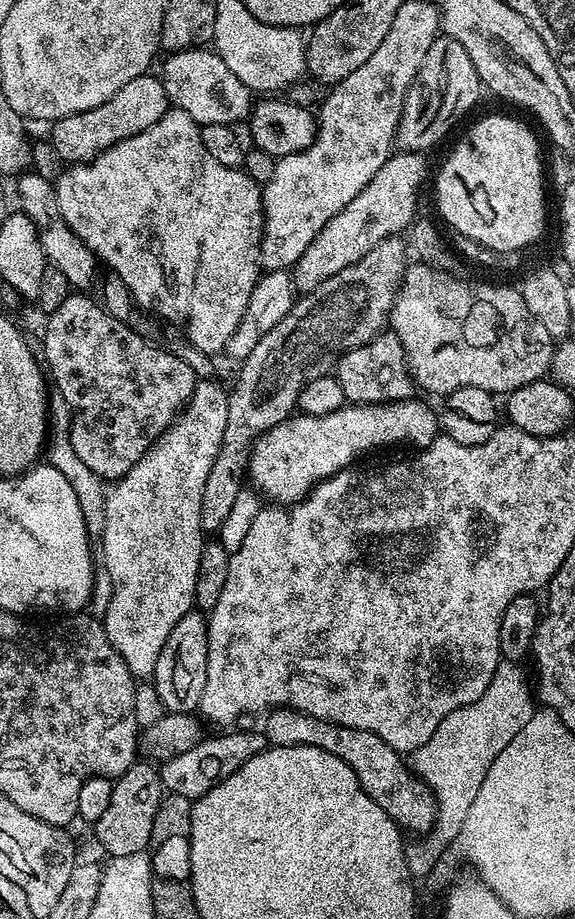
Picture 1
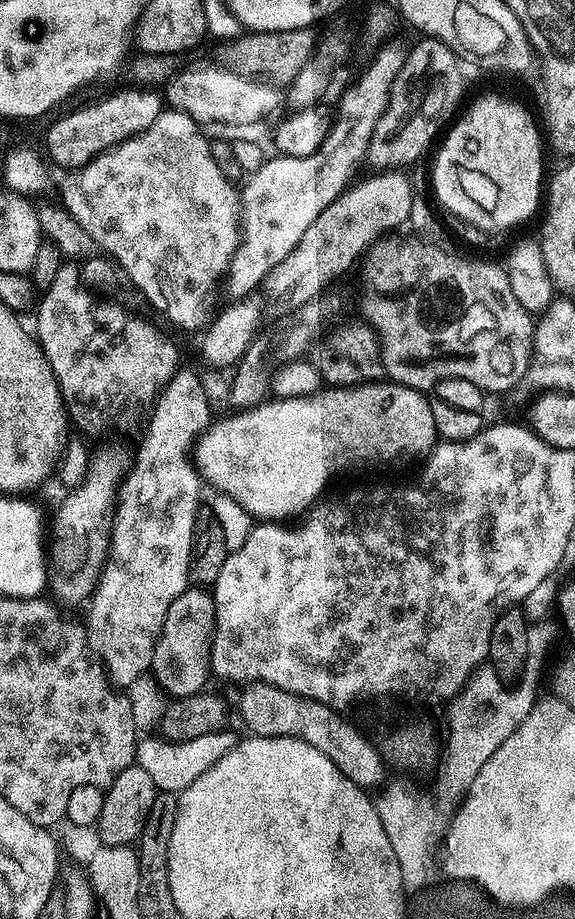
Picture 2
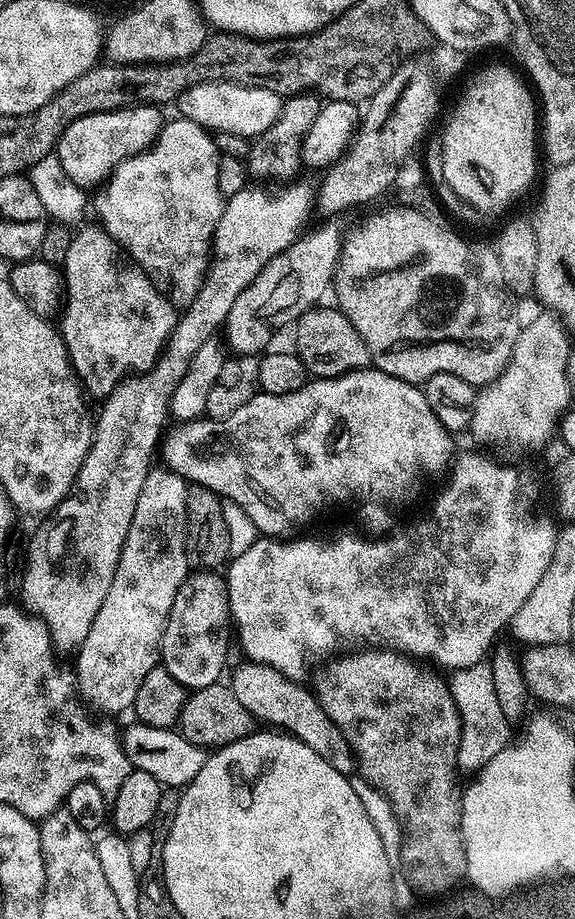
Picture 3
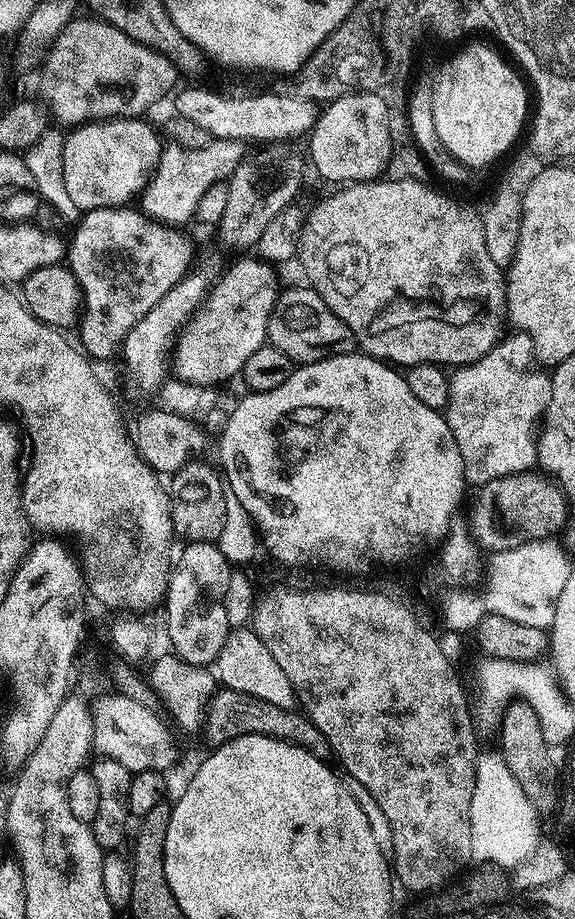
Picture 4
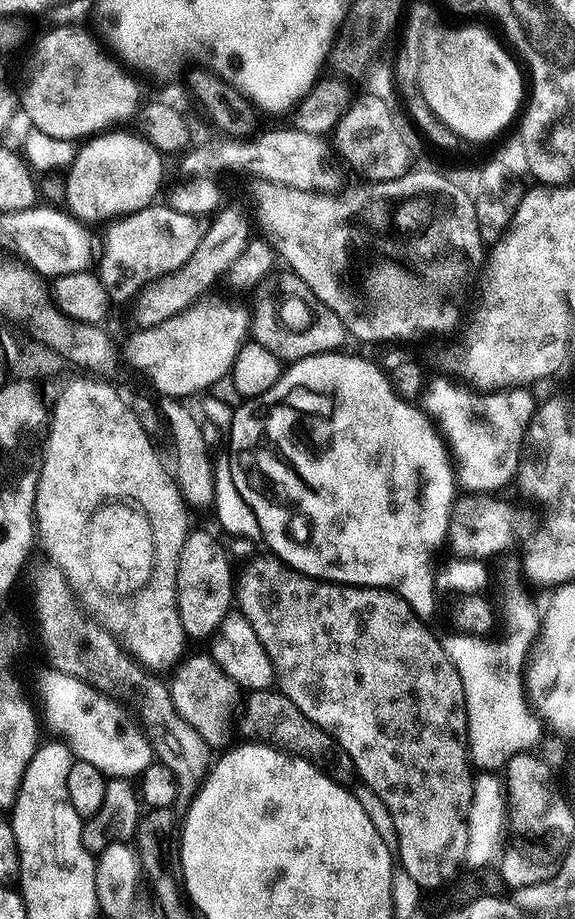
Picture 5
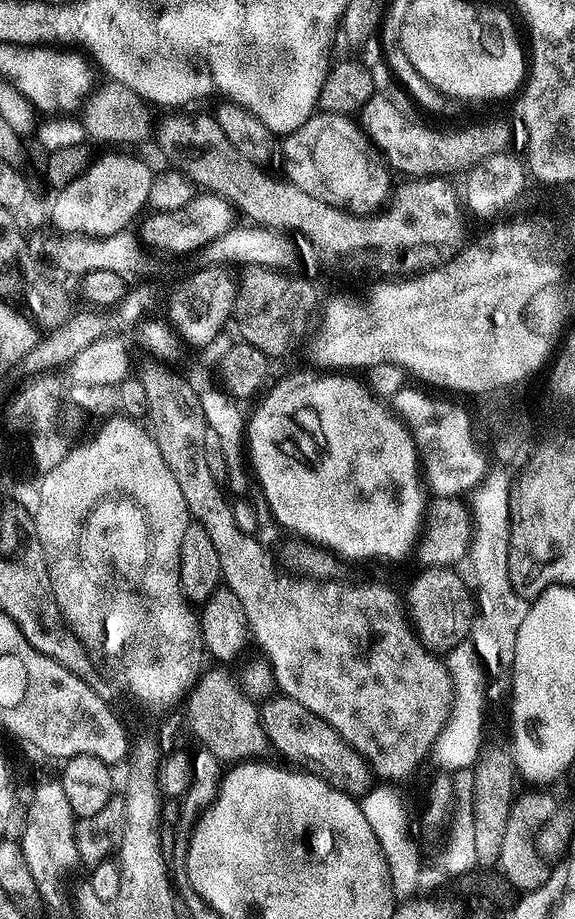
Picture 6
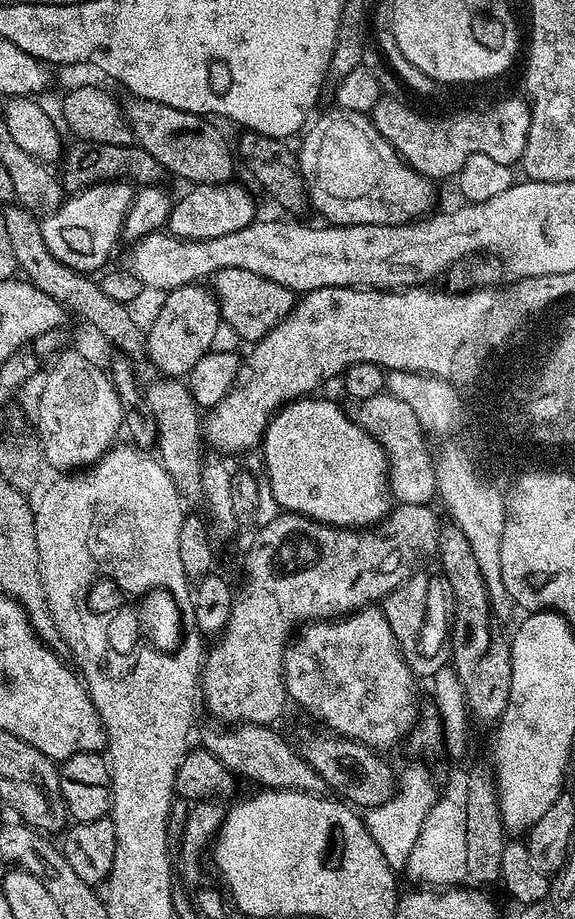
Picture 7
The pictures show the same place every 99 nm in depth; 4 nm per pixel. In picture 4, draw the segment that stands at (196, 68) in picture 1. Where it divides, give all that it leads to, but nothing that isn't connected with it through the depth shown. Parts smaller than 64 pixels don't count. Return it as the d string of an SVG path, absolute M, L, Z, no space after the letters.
M184 88L175 93L177 117L189 120L208 130L218 140L260 140L259 142L288 142L291 136L303 137L316 125L318 108L313 101L289 96L223 96L208 88Z

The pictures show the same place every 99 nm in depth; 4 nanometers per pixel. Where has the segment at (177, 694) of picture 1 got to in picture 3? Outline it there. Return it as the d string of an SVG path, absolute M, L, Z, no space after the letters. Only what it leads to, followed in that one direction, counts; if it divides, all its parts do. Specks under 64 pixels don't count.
M216 570L198 571L189 571L178 586L160 639L159 663L185 690L205 688L223 677L220 675L228 660L228 639L231 641L234 636L225 577Z

